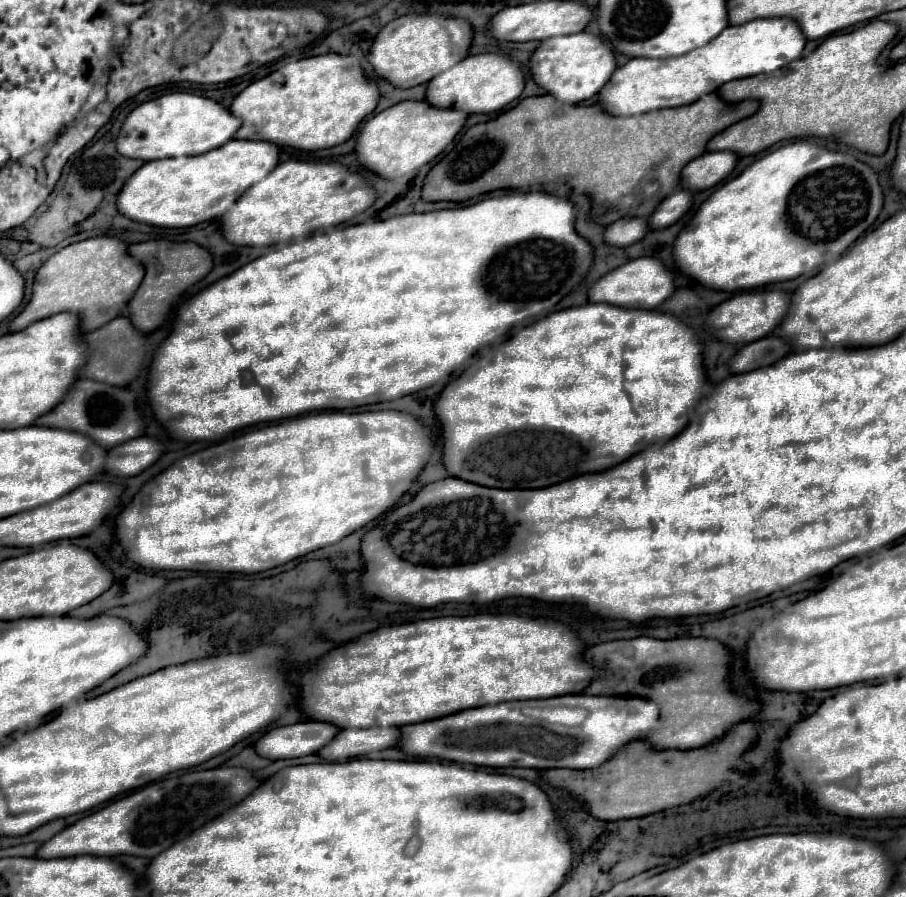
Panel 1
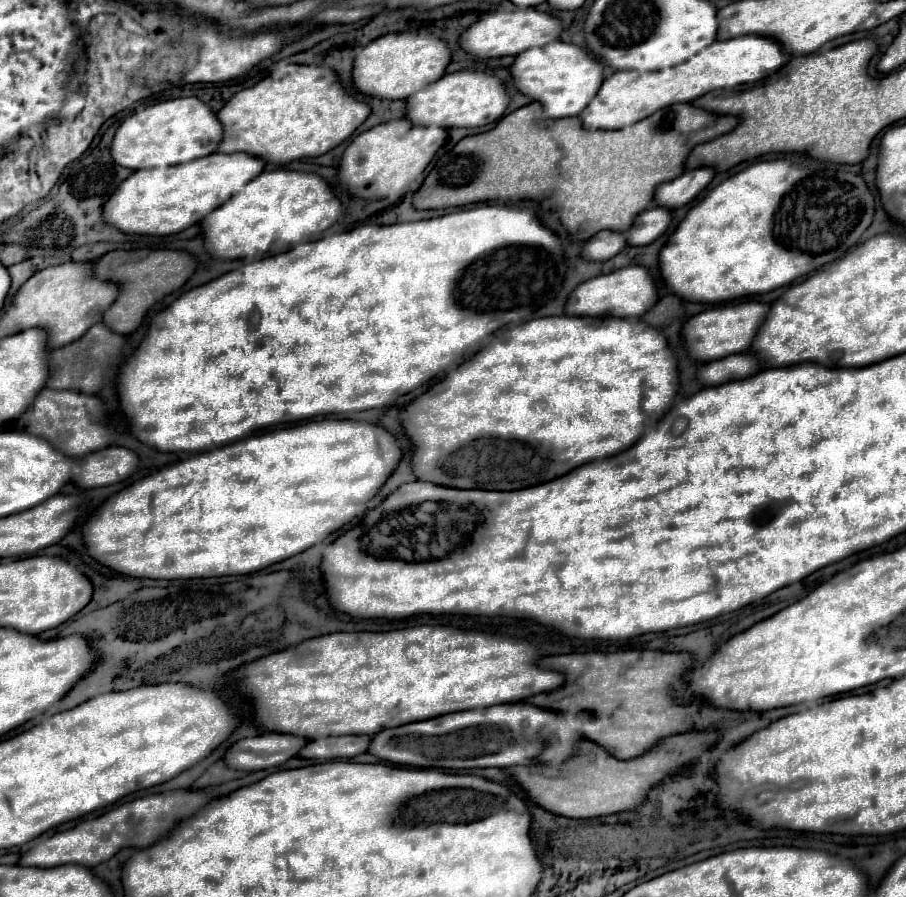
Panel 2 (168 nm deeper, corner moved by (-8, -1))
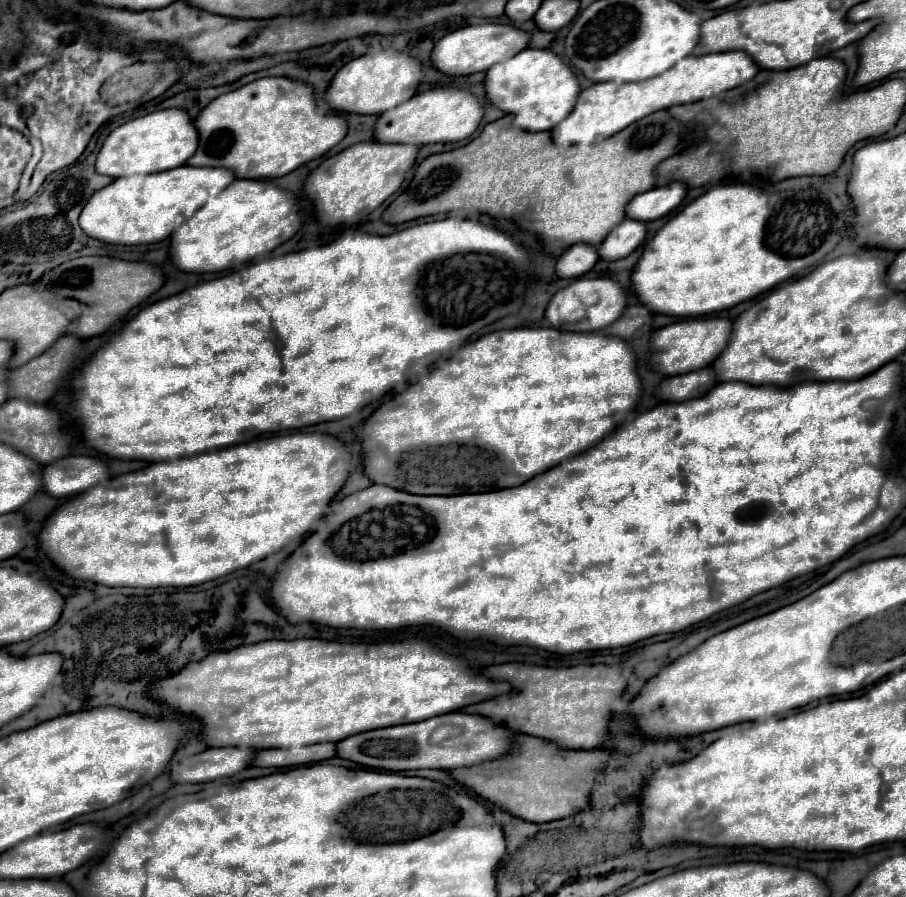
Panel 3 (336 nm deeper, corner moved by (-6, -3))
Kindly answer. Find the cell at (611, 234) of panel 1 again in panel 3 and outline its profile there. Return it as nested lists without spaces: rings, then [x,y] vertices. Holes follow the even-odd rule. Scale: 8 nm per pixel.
[[[577,243],[573,247],[569,247],[555,265],[555,275],[561,279],[569,279],[569,277],[581,277],[583,273],[587,273],[593,265],[597,263],[597,251],[589,245]]]

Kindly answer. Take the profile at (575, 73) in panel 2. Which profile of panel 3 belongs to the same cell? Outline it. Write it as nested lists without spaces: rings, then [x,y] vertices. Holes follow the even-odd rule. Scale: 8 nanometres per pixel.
[[[523,49],[519,55],[497,63],[485,73],[485,97],[487,101],[513,115],[515,127],[523,131],[549,131],[559,121],[563,121],[571,107],[575,107],[575,97],[579,97],[579,81],[571,69],[561,61],[559,55],[547,49]]]

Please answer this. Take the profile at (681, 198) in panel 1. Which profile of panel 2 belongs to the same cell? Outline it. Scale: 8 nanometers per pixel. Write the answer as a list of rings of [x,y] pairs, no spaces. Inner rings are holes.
[[[651,207],[637,221],[633,223],[633,229],[627,231],[629,245],[649,245],[655,239],[659,239],[667,227],[671,225],[671,209],[667,207]]]

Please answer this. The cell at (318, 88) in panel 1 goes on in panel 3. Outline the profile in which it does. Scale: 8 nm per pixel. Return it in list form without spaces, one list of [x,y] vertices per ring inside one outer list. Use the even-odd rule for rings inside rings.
[[[265,77],[237,91],[229,91],[213,99],[193,121],[199,133],[199,147],[187,165],[193,167],[225,167],[233,171],[235,179],[277,179],[297,167],[323,157],[333,149],[347,133],[347,123],[339,113],[325,113],[319,109],[313,97],[313,89],[305,83],[287,77]]]

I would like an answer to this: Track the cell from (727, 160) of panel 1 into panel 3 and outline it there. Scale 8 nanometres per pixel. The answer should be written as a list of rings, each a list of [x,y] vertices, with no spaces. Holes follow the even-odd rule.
[[[671,183],[665,187],[653,187],[643,195],[637,195],[627,203],[627,217],[635,221],[655,221],[673,211],[685,197],[687,187],[683,183]]]

